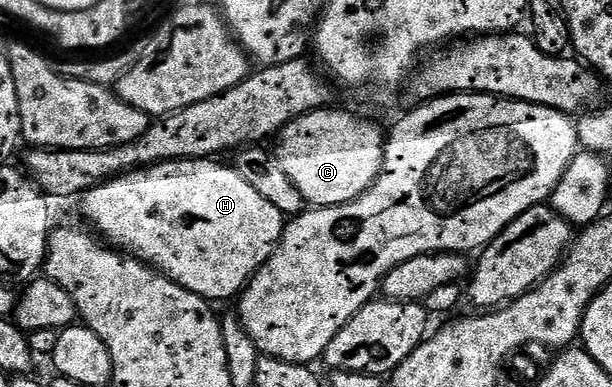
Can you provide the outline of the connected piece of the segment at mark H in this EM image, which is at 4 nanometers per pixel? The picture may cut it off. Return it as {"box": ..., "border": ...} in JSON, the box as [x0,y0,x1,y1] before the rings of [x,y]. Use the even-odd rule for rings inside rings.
{"box":[79,158,287,301],"border":[[[216,158],[168,159],[165,163],[129,171],[85,192],[79,203],[90,223],[88,226],[108,246],[149,264],[153,270],[207,301],[240,296],[276,250],[287,222],[286,216],[281,215],[267,197],[255,193],[232,165],[224,167]]]}

